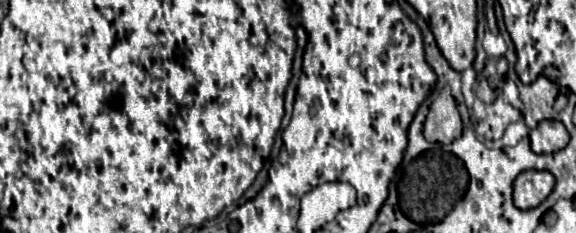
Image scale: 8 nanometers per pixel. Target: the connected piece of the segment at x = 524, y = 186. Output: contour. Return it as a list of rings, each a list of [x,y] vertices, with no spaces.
[[[524,171],[514,181],[514,205],[518,209],[538,207],[554,189],[554,175],[548,171]]]

